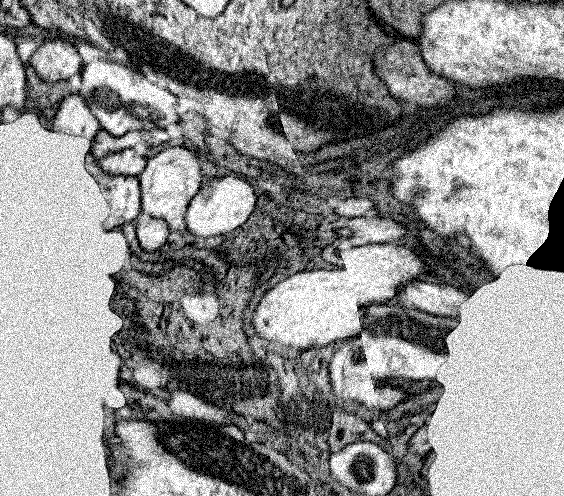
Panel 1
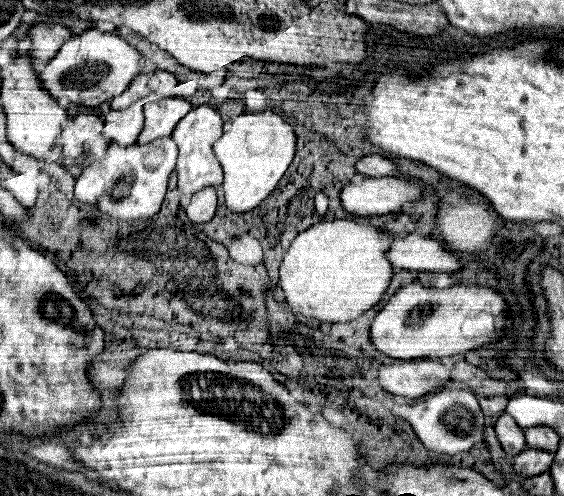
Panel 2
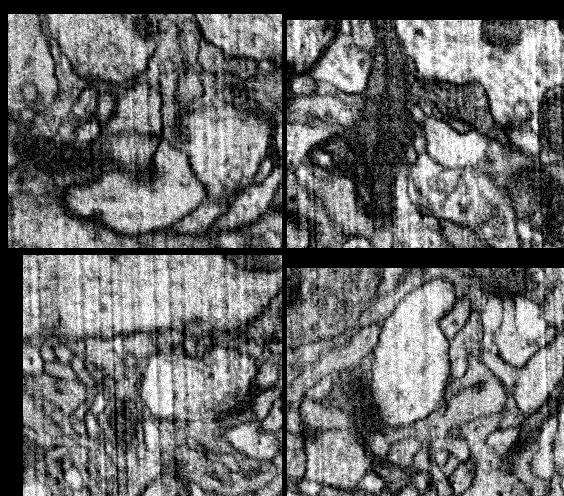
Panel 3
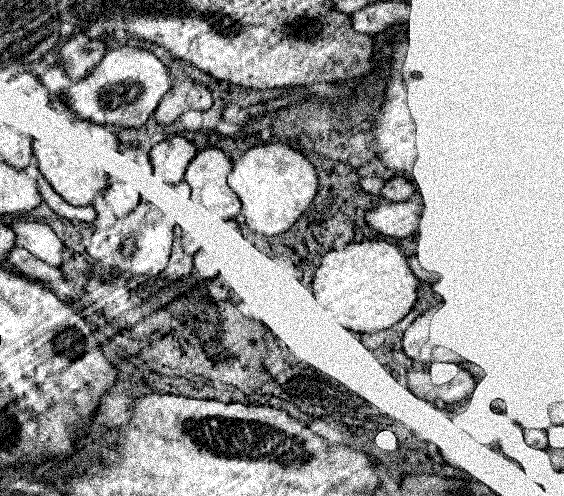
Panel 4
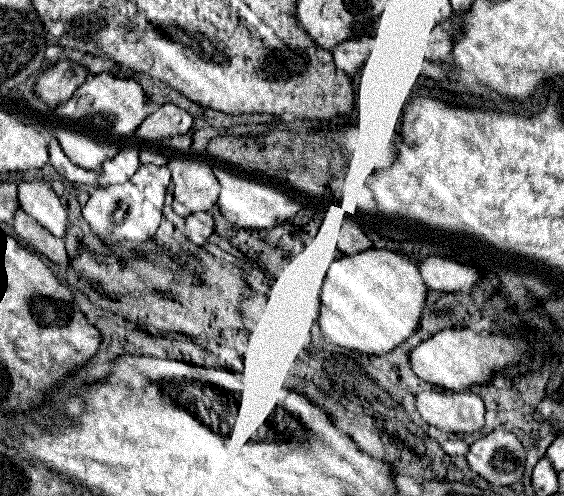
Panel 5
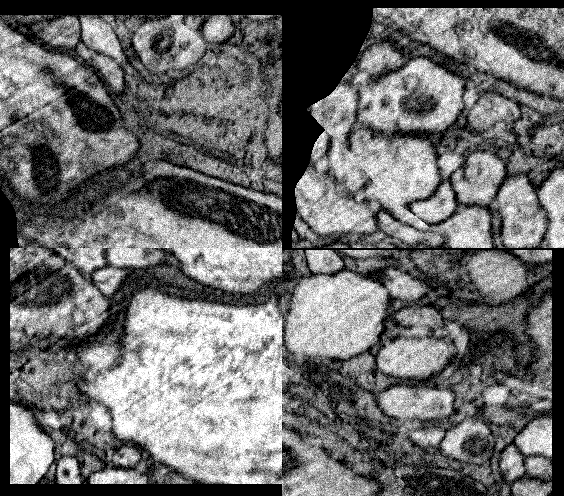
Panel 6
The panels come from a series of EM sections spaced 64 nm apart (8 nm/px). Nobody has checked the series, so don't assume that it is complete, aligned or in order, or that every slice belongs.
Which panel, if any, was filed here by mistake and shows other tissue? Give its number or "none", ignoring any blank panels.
3

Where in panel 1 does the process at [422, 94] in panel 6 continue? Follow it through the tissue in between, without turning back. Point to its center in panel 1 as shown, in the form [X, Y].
[120, 97]

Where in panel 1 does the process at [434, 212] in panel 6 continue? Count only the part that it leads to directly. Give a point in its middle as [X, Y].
[75, 128]

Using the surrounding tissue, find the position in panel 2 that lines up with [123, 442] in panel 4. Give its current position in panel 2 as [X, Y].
[105, 400]

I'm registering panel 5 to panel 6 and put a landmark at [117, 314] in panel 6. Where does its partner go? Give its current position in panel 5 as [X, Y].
[351, 91]

